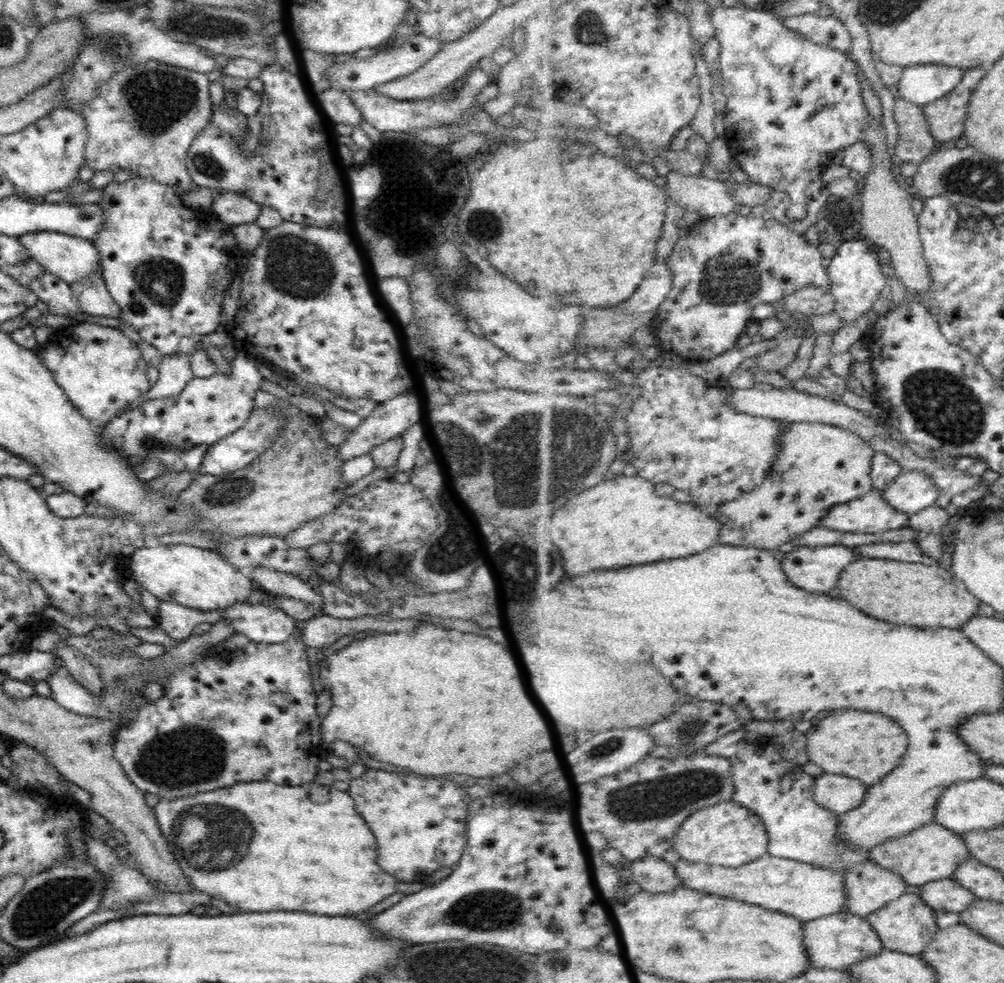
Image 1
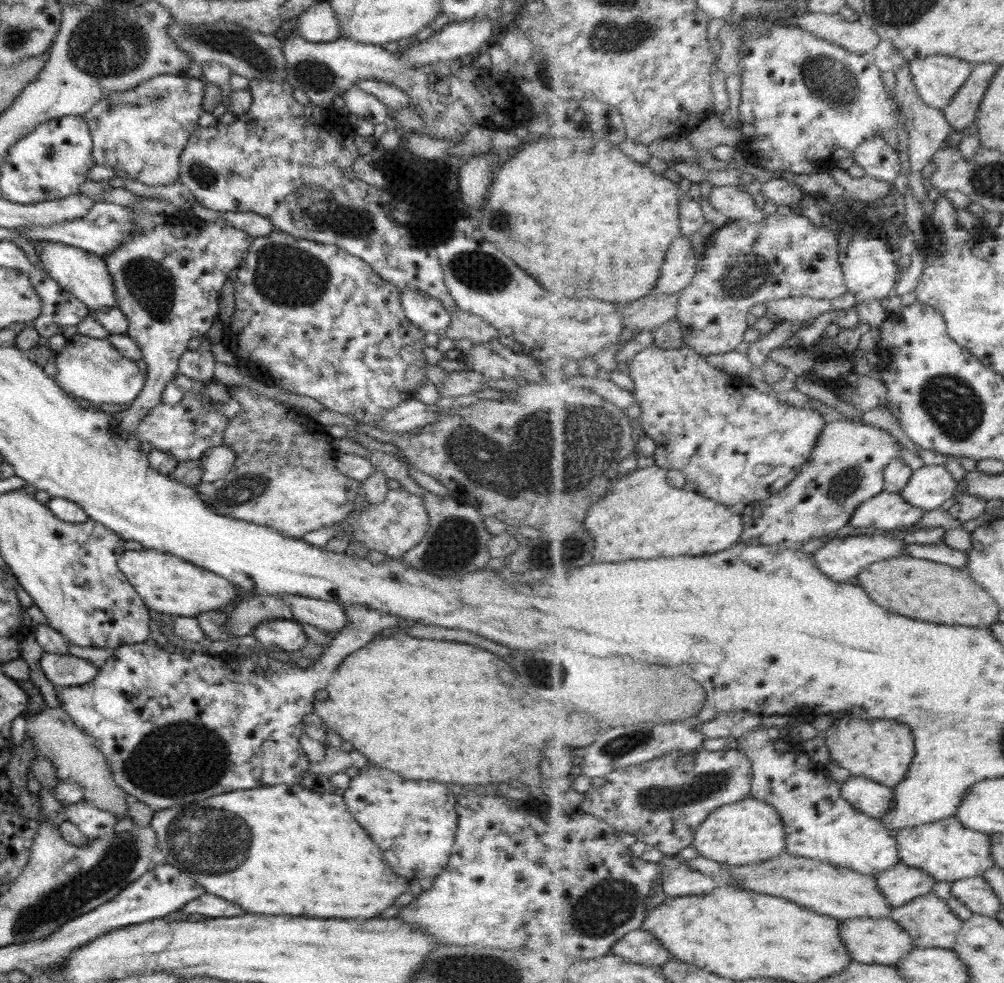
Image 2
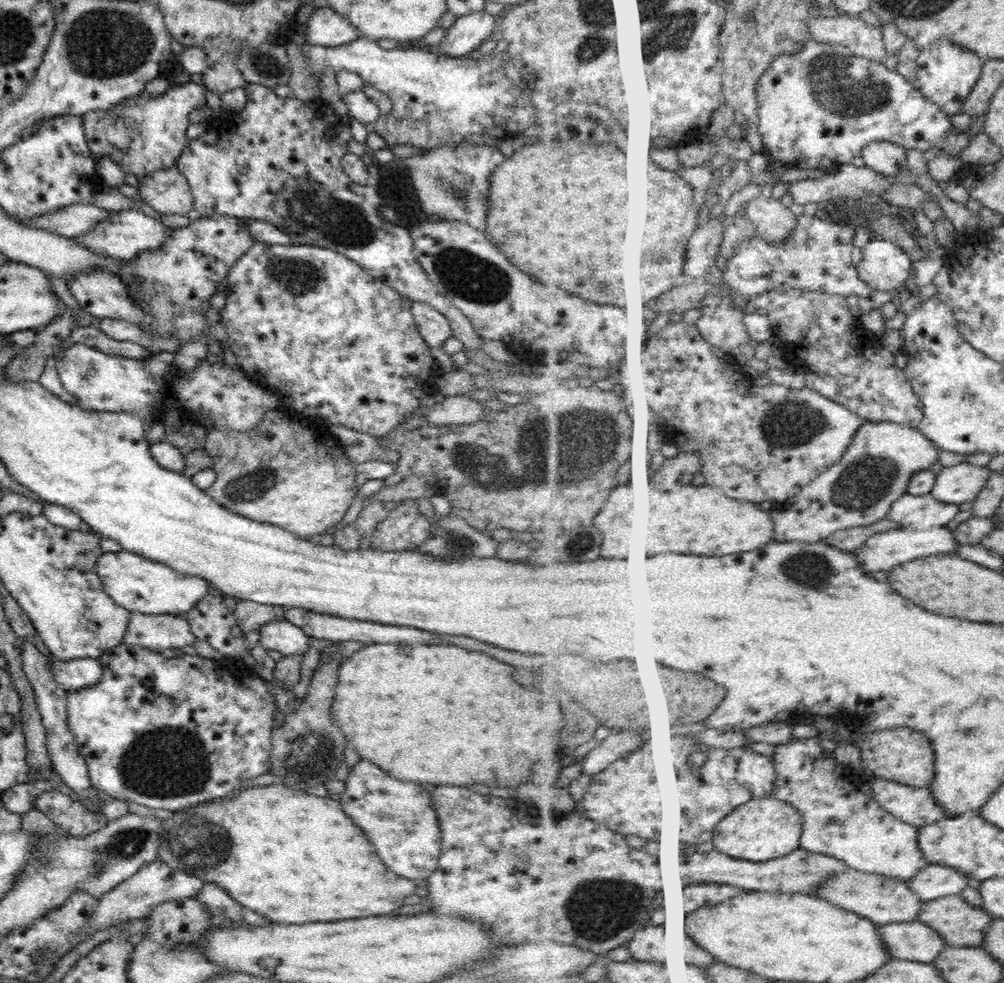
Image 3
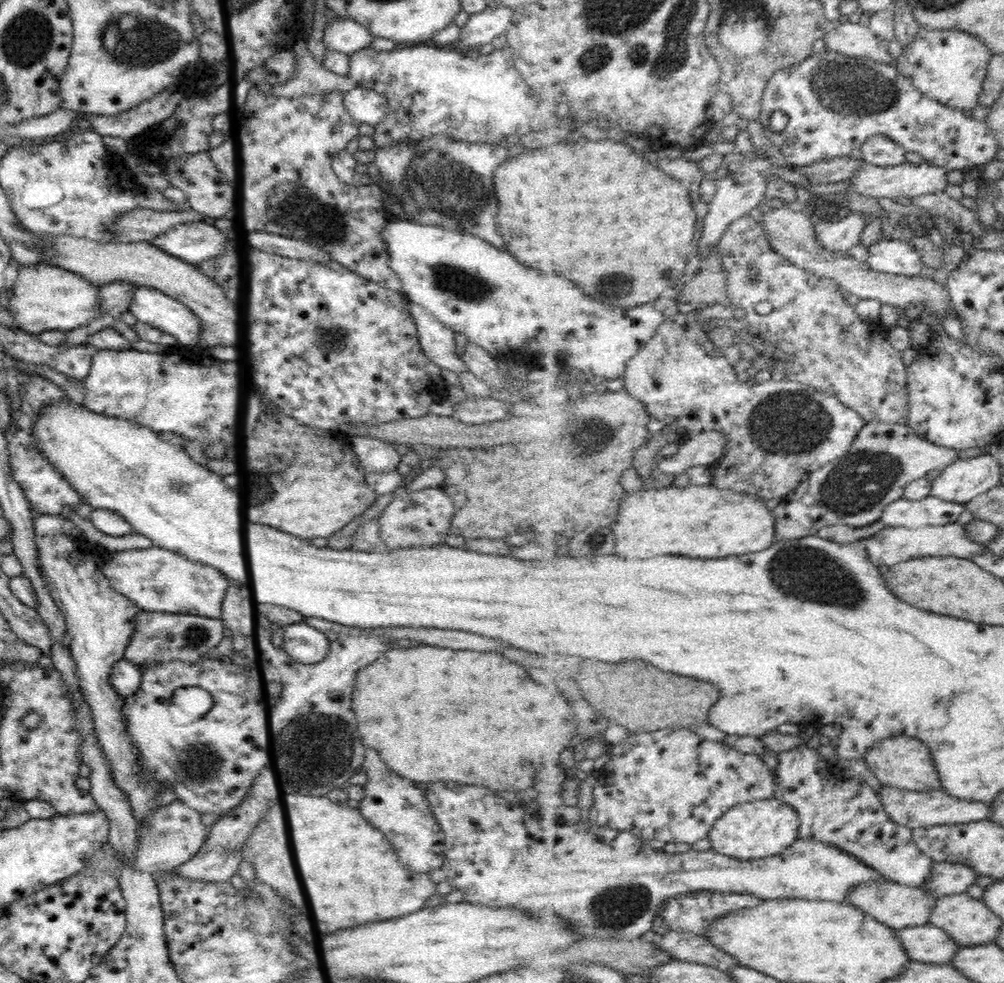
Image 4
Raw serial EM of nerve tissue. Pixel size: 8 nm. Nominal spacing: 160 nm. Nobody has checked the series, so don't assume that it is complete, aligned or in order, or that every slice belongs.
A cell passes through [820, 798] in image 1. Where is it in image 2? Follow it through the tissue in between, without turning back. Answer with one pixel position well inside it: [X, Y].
[875, 798]

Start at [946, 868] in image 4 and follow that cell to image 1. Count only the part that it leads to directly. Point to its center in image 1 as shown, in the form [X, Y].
[872, 887]

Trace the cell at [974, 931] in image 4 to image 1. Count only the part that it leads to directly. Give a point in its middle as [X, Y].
[908, 926]

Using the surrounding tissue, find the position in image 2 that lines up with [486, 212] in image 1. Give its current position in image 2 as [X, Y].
[499, 208]

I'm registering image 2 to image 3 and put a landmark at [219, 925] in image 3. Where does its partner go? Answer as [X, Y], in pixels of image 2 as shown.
[233, 924]

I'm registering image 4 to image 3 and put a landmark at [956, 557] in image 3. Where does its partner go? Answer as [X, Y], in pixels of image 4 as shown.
[939, 558]

